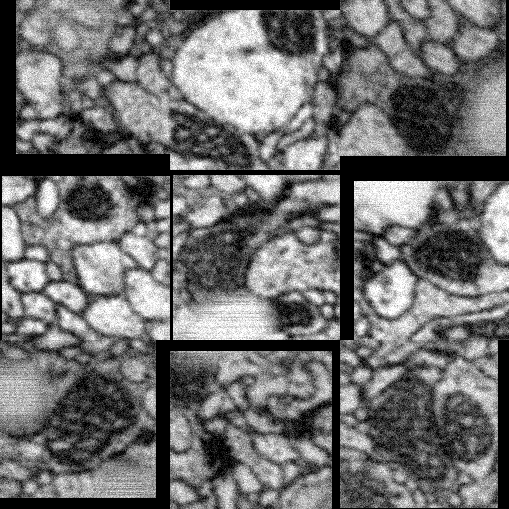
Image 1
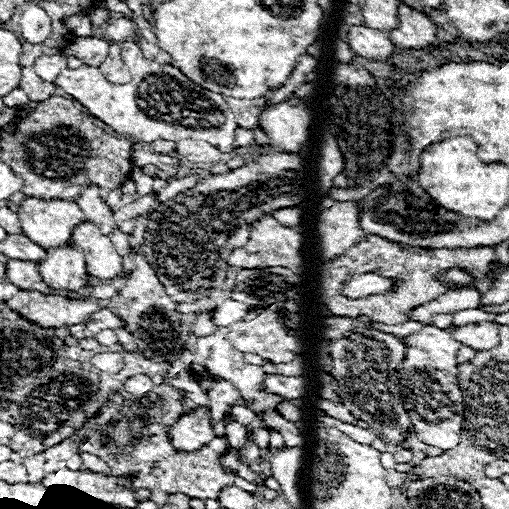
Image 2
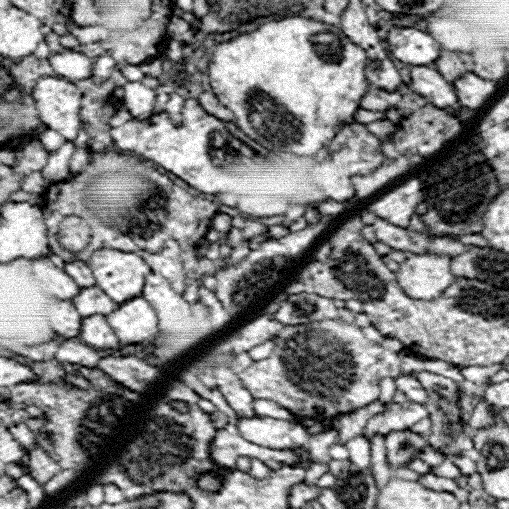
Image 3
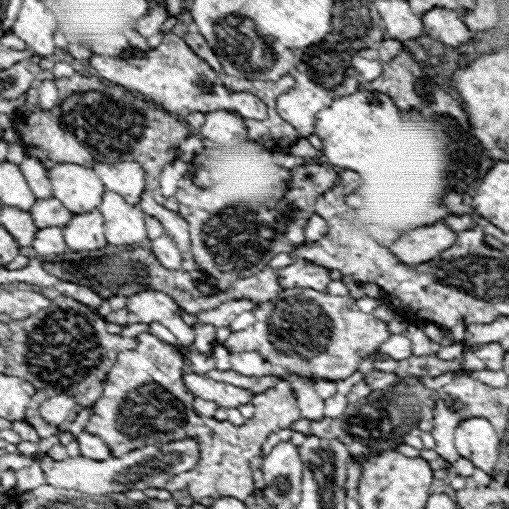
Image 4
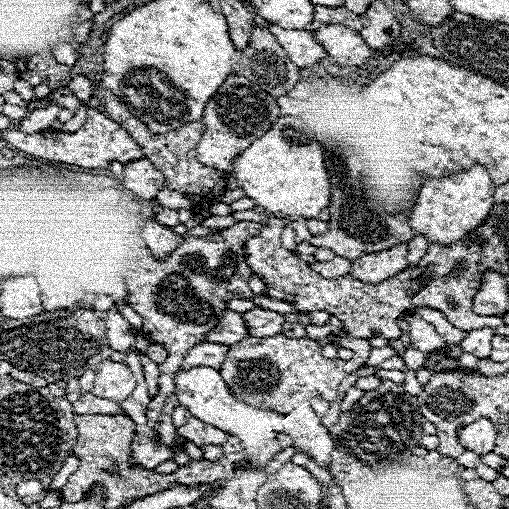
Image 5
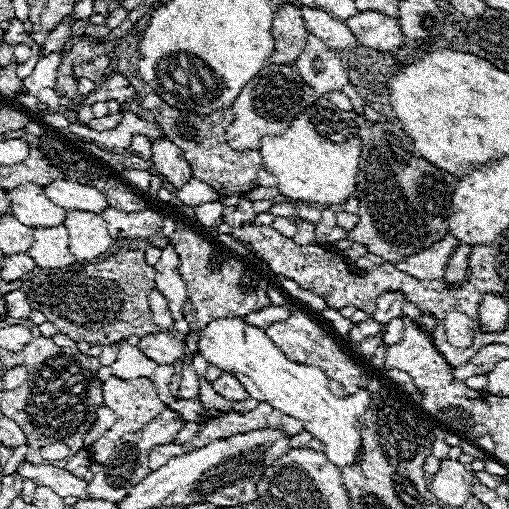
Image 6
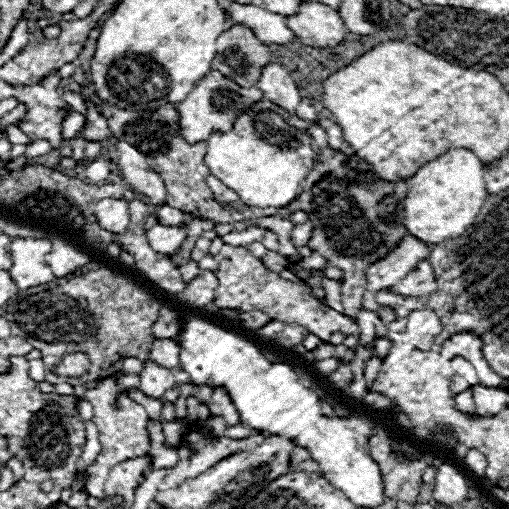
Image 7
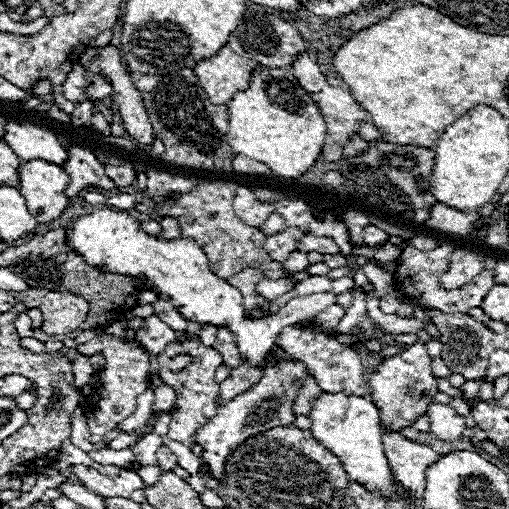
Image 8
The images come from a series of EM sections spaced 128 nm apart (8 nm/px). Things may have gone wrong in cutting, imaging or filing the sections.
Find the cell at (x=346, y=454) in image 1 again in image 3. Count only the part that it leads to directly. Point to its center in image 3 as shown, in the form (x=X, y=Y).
(x=439, y=484)

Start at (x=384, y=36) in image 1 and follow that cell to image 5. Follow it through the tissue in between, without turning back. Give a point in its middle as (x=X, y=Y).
(x=302, y=50)

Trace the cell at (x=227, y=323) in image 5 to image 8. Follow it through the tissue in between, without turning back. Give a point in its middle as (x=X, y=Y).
(x=280, y=246)

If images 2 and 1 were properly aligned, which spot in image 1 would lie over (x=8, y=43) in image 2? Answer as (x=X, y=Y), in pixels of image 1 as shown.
(x=42, y=59)

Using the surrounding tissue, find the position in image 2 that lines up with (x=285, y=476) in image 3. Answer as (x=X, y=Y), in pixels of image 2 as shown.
(x=259, y=425)

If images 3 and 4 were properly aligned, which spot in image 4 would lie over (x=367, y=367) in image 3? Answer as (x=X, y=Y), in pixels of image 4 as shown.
(x=350, y=333)

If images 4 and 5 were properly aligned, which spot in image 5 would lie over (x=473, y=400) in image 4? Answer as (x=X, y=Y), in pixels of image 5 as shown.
(x=465, y=396)

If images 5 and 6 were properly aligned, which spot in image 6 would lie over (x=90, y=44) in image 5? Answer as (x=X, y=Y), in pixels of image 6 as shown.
(x=133, y=33)

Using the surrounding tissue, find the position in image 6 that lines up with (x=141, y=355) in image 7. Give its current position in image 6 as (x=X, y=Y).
(x=149, y=328)

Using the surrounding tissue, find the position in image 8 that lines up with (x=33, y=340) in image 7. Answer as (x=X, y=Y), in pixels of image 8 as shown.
(x=31, y=292)

